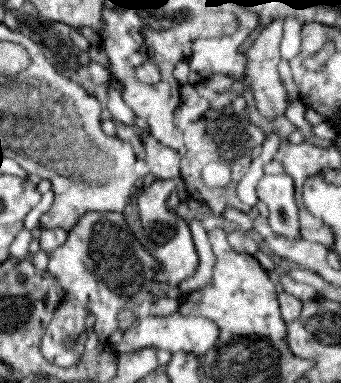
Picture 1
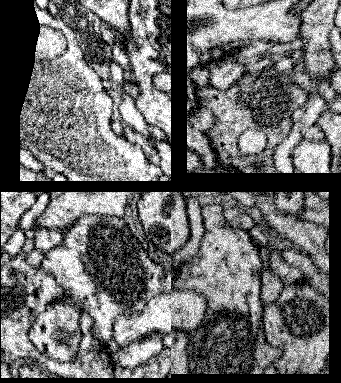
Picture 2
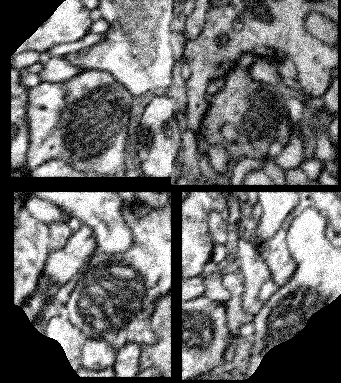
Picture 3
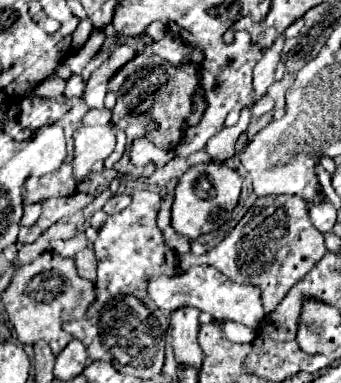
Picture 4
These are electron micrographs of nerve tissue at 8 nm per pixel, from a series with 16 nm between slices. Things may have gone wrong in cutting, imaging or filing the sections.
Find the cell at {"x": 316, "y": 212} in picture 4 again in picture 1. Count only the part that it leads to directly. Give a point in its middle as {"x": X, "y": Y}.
{"x": 50, "y": 240}

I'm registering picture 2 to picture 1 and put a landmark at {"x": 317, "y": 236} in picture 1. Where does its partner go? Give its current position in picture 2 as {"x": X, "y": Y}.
{"x": 322, "y": 216}

